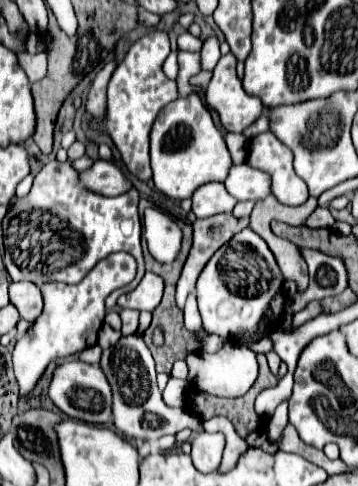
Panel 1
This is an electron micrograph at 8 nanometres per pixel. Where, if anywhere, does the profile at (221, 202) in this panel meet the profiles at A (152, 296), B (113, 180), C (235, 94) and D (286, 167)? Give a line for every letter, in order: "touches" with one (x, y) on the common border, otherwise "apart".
A: apart
B: apart
C: apart
D: apart

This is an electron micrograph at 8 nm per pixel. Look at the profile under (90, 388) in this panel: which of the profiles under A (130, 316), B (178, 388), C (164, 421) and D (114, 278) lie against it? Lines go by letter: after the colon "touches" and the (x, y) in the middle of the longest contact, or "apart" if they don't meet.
A: apart
B: apart
C: touches (111, 390)
D: touches (68, 358)

